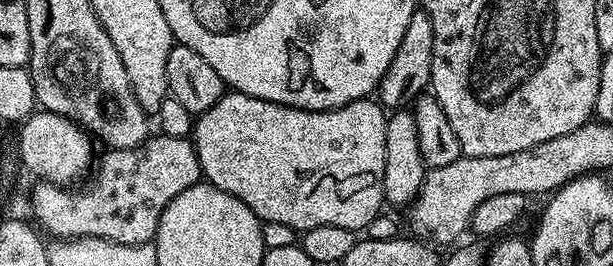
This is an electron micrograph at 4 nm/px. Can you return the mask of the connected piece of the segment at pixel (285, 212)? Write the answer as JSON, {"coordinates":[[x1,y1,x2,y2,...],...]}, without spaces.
{"coordinates":[[233,93,214,112,206,116,200,124,199,142,205,162,205,174,208,182,243,197,243,201,247,201,247,205,254,207,266,220,288,223,296,229,304,229,311,225,347,225,347,229,361,233,371,225,371,221,375,220,375,217,384,215,387,211,385,178,387,177,387,145,389,144,390,122,390,108,385,107,383,101,379,101,376,94,373,93,360,95,334,107,296,107,295,105,283,105,279,101,267,101,263,97]]}

